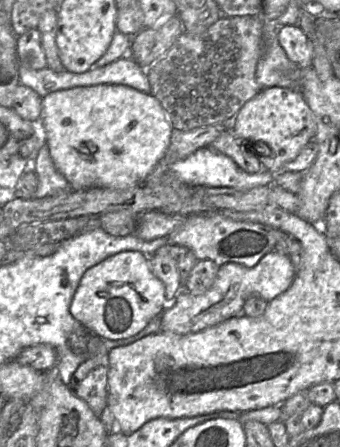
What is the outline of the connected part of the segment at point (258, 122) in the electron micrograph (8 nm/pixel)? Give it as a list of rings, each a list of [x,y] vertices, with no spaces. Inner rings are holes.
[[[277,86],[262,89],[239,110],[230,125],[234,135],[244,141],[246,147],[252,147],[247,142],[262,142],[260,152],[256,151],[259,160],[263,169],[275,175],[316,135],[313,113],[301,92]]]

